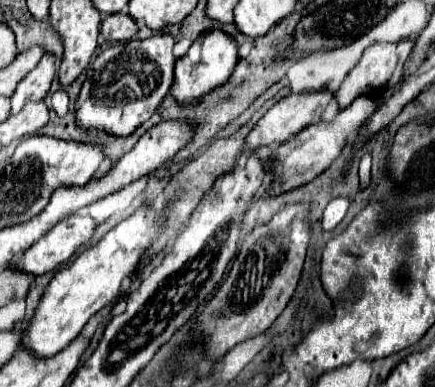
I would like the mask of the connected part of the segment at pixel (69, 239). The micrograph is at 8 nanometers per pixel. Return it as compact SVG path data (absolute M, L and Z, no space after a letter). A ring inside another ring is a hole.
M72 214L70 218L64 218L46 234L46 238L40 238L30 250L24 252L24 258L18 262L20 270L32 272L32 274L46 274L54 270L56 266L64 264L80 246L88 244L96 230L96 220L82 214Z

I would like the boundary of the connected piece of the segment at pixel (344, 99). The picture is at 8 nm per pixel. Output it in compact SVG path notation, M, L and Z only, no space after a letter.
M404 38L404 40L398 40L398 42L378 42L378 44L370 46L362 54L360 62L350 70L348 78L342 82L342 86L334 94L336 100L338 100L338 104L340 104L340 108L344 108L346 104L350 104L360 94L366 94L366 90L378 92L380 88L394 88L402 80L404 62L408 60L412 48L414 48L414 42L410 38Z

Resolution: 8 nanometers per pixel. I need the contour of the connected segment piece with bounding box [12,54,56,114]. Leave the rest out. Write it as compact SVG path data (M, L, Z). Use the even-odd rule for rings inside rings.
M44 54L38 66L26 78L22 78L20 86L14 90L14 96L12 96L12 114L20 112L24 104L30 100L36 102L46 98L46 94L50 92L50 84L56 76L54 62L56 62L54 54Z

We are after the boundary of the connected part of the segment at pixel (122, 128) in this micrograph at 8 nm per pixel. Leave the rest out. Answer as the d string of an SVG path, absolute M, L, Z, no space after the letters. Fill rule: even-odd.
M168 32L154 34L146 40L118 42L102 50L88 68L78 98L76 122L82 128L98 128L110 134L128 136L146 122L162 104L174 80L174 38Z

